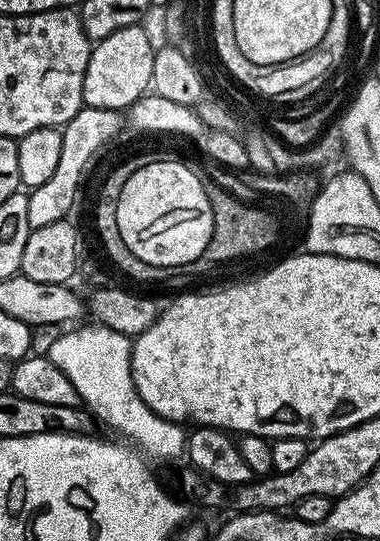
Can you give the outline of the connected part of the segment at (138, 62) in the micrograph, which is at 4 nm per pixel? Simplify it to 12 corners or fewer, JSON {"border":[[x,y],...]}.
{"border":[[142,25],[91,48],[83,106],[126,111],[148,93],[156,49]]}

